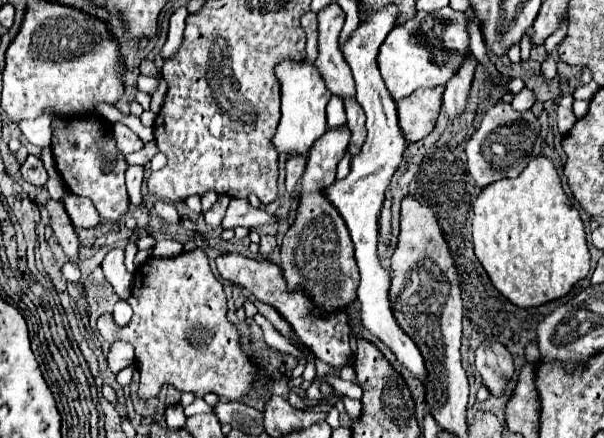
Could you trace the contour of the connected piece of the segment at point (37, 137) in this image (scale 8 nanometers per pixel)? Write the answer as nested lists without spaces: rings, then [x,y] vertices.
[[[45,113],[33,121],[19,123],[25,139],[37,147],[51,147],[51,113]]]

